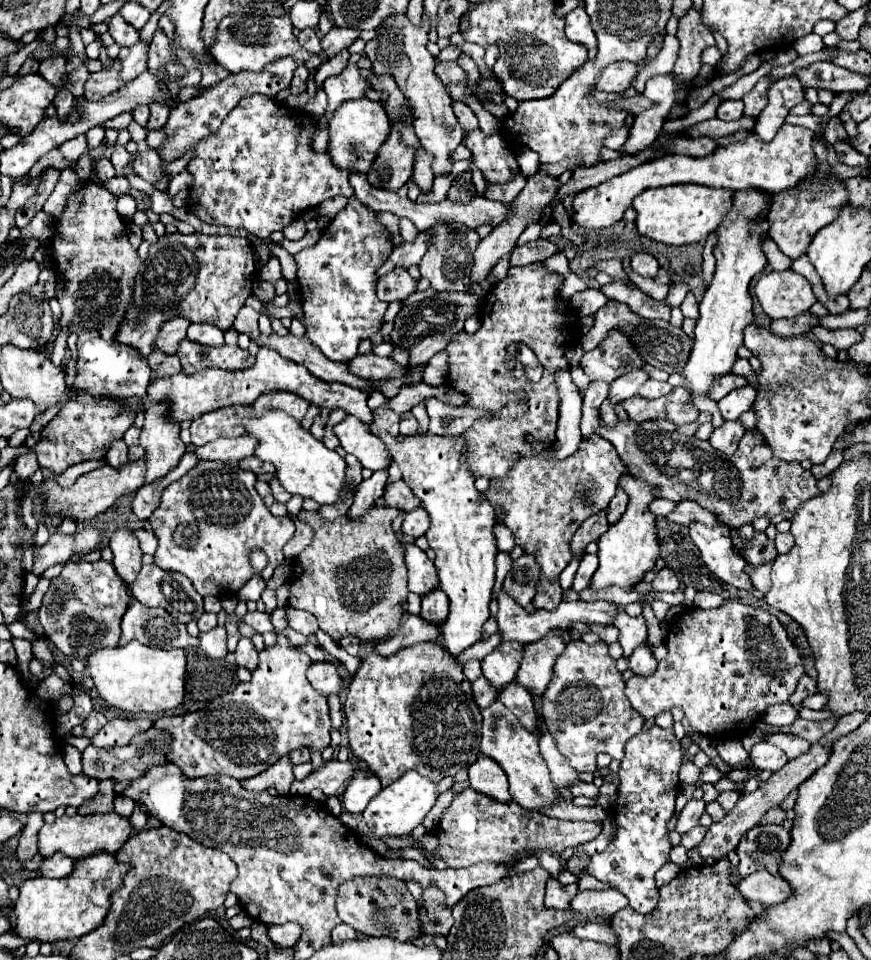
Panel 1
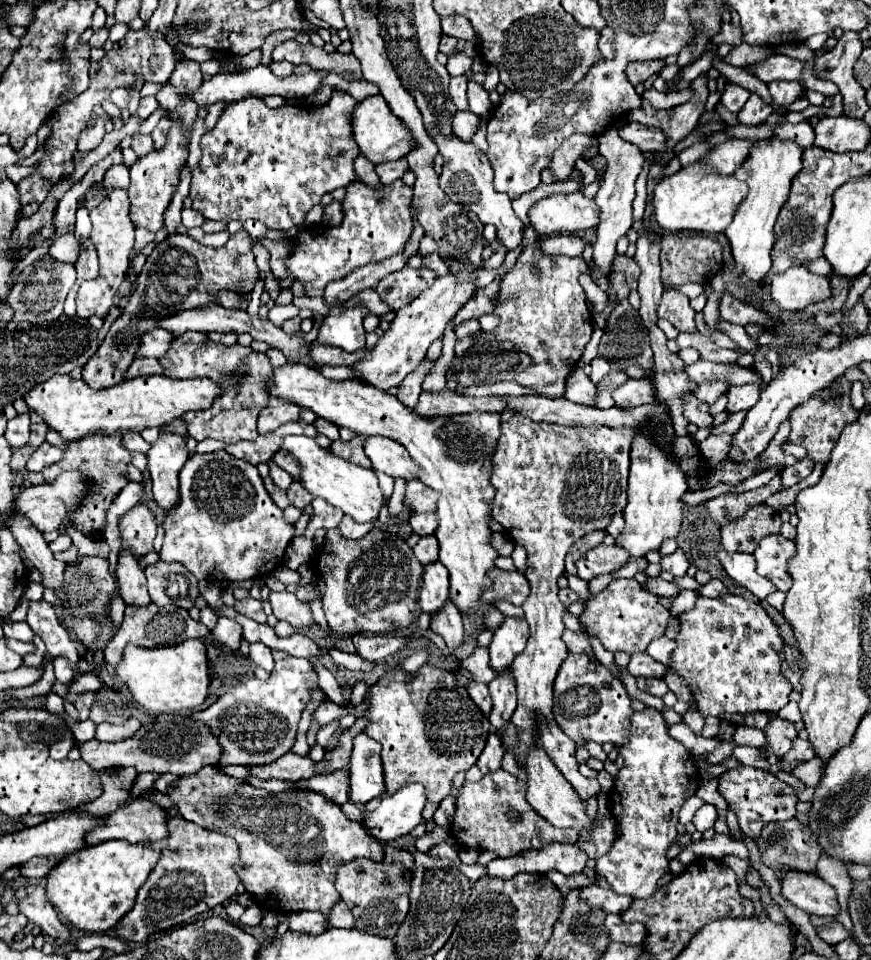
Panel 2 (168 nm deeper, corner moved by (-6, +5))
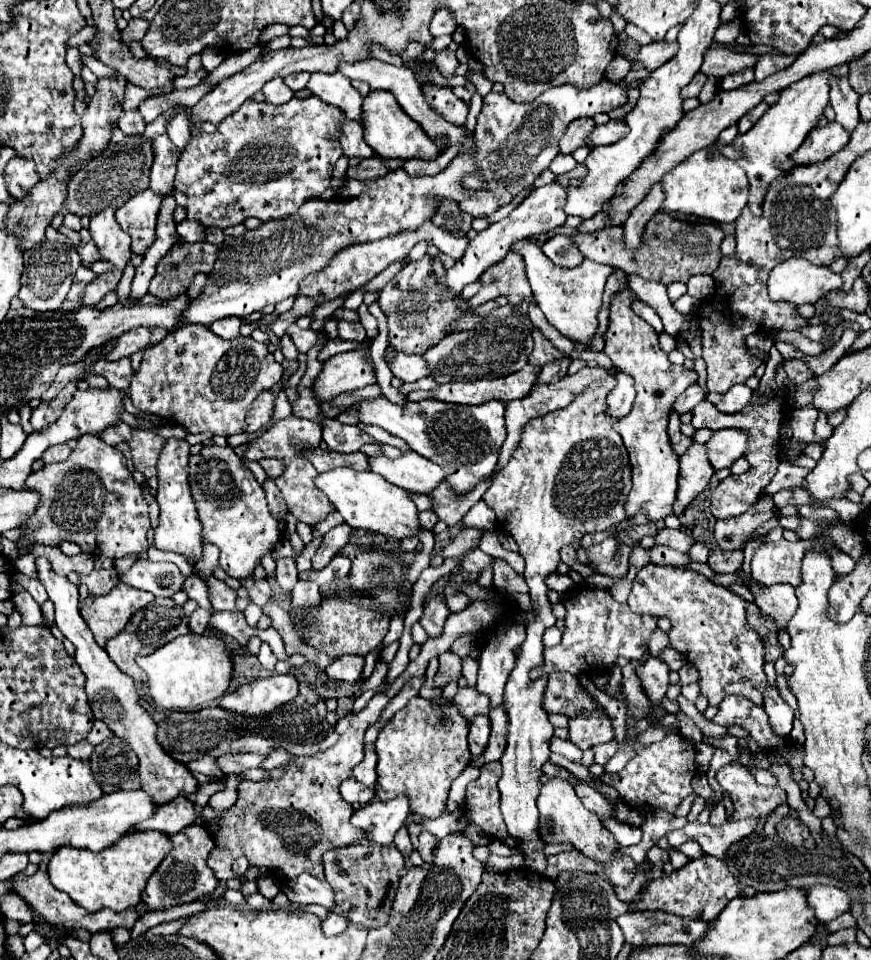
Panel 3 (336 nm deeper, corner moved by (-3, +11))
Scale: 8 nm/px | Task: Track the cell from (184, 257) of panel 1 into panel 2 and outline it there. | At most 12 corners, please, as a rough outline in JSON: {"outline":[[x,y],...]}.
{"outline":[[245,230],[221,248],[171,234],[81,380],[123,382],[139,338],[163,318],[251,292],[259,268]]}

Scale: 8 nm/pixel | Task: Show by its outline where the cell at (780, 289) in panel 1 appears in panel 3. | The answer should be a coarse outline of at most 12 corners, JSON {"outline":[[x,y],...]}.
{"outline":[[802,258],[780,262],[768,278],[770,298],[814,304],[840,274]]}

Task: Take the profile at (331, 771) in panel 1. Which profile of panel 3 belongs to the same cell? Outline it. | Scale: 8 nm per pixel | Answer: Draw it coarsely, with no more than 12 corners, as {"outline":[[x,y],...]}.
{"outline":[[262,754],[220,756],[216,766],[224,774],[260,768]]}

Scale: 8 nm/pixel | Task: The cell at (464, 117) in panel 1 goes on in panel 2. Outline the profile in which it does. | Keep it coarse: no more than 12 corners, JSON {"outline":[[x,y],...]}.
{"outline":[[451,78],[449,94],[457,110],[469,110],[467,78]]}

